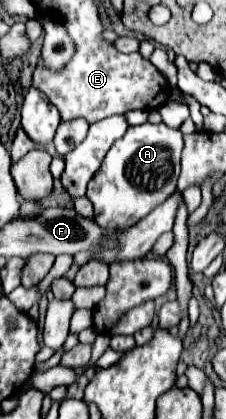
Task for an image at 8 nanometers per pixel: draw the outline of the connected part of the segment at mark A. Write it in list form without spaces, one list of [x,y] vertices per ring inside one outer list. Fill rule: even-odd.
[[[164,122],[130,126],[126,134],[112,144],[102,166],[88,182],[86,198],[94,204],[94,220],[106,230],[126,230],[140,222],[164,198],[176,192],[180,174],[180,152],[184,148],[182,132]]]

